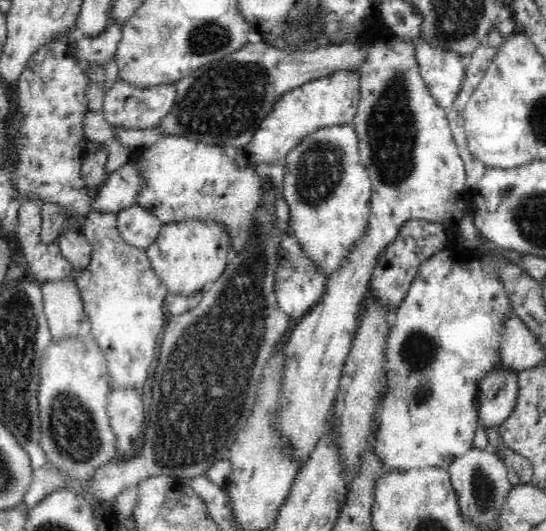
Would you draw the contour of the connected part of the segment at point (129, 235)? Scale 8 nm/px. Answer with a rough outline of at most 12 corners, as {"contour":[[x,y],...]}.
{"contour":[[138,203],[118,213],[121,237],[144,250],[163,224]]}

